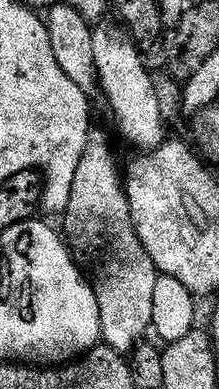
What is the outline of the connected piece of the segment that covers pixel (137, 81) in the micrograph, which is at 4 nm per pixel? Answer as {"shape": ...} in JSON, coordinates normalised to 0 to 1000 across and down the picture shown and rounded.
{"shape":[[[438,72],[425,82],[425,152],[452,185],[447,226],[470,229],[507,267],[507,290],[543,319],[543,342],[635,388],[721,383],[753,360],[753,319],[740,311],[717,247],[689,211],[694,190],[653,170],[639,129],[594,103],[507,75]]]}

